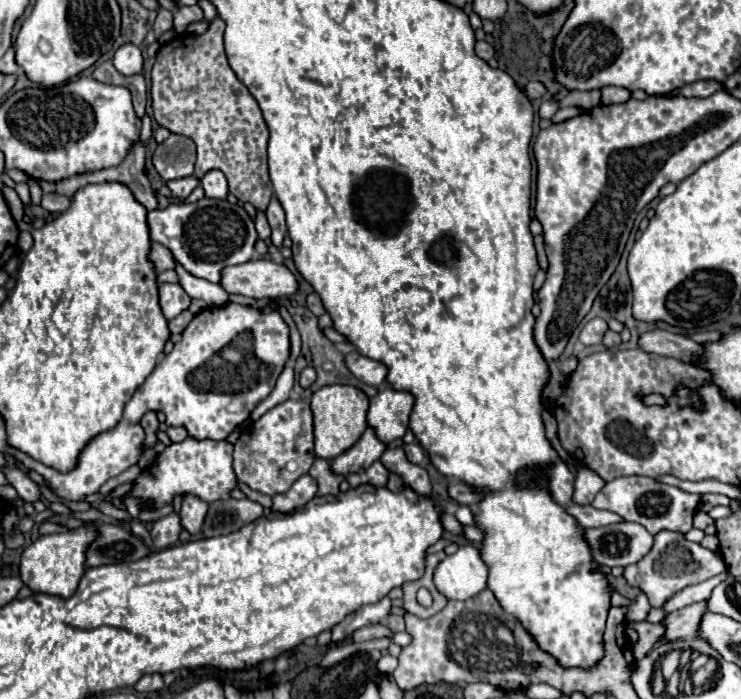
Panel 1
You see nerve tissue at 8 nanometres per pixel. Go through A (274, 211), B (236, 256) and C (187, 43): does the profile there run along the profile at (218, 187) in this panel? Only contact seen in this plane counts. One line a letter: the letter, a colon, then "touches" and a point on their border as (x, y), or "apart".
A: apart
B: touches (215, 198)
C: touches (220, 172)

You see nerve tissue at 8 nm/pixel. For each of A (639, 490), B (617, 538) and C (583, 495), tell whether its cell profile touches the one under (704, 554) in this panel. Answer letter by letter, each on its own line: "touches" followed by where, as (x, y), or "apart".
A: touches (670, 530)
B: touches (644, 555)
C: apart

